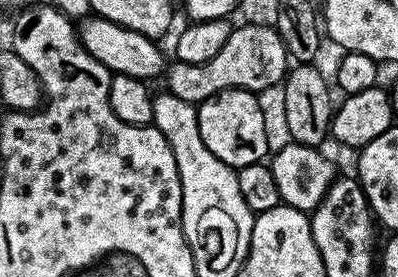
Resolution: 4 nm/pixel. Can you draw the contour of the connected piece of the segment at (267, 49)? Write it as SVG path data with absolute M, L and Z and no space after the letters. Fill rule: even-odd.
M251 22L248 26L236 25L231 31L229 40L221 44L221 52L201 64L192 62L172 61L166 67L166 93L177 96L186 102L196 104L209 100L222 90L249 90L258 92L270 85L277 85L286 79L289 69L289 55L281 36L275 31L274 25L258 26Z

